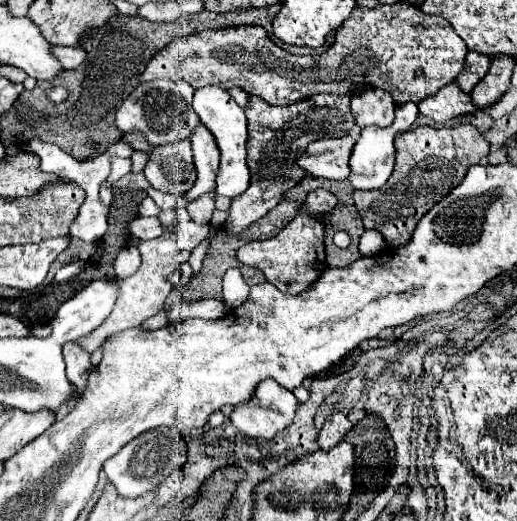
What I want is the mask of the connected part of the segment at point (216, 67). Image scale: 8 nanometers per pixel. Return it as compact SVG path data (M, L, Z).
M397 1L393 5L381 5L377 9L355 7L349 19L335 31L335 43L321 55L299 57L281 47L277 47L267 31L259 25L237 25L227 29L201 31L189 37L181 37L173 41L169 47L161 49L141 73L141 81L155 79L183 79L191 83L195 89L217 85L221 89L241 87L249 95L257 95L271 105L289 105L301 101L305 97L313 97L317 93L333 93L345 95L353 89L353 85L371 85L377 89L385 89L393 95L395 103L421 103L429 95L435 95L443 85L451 83L459 71L463 69L463 59L467 55L467 47L463 39L455 33L455 29L437 15L425 15L415 5L405 1Z

